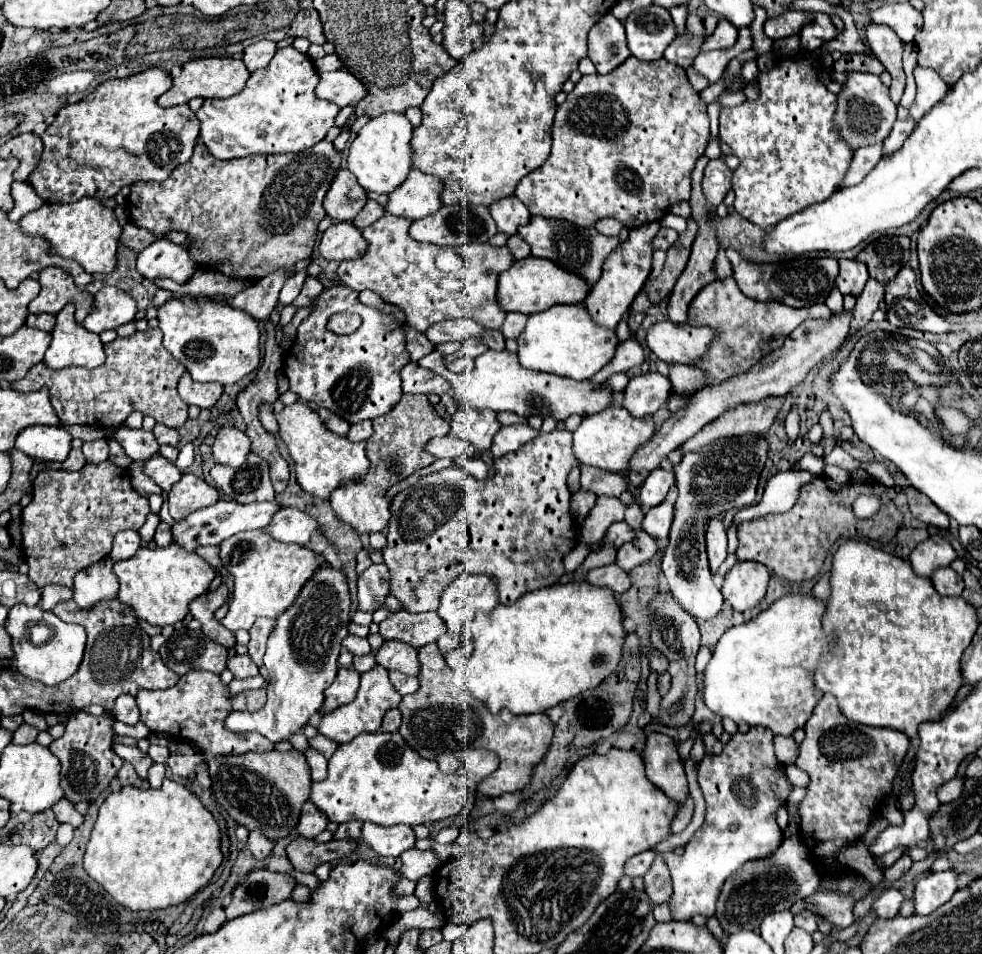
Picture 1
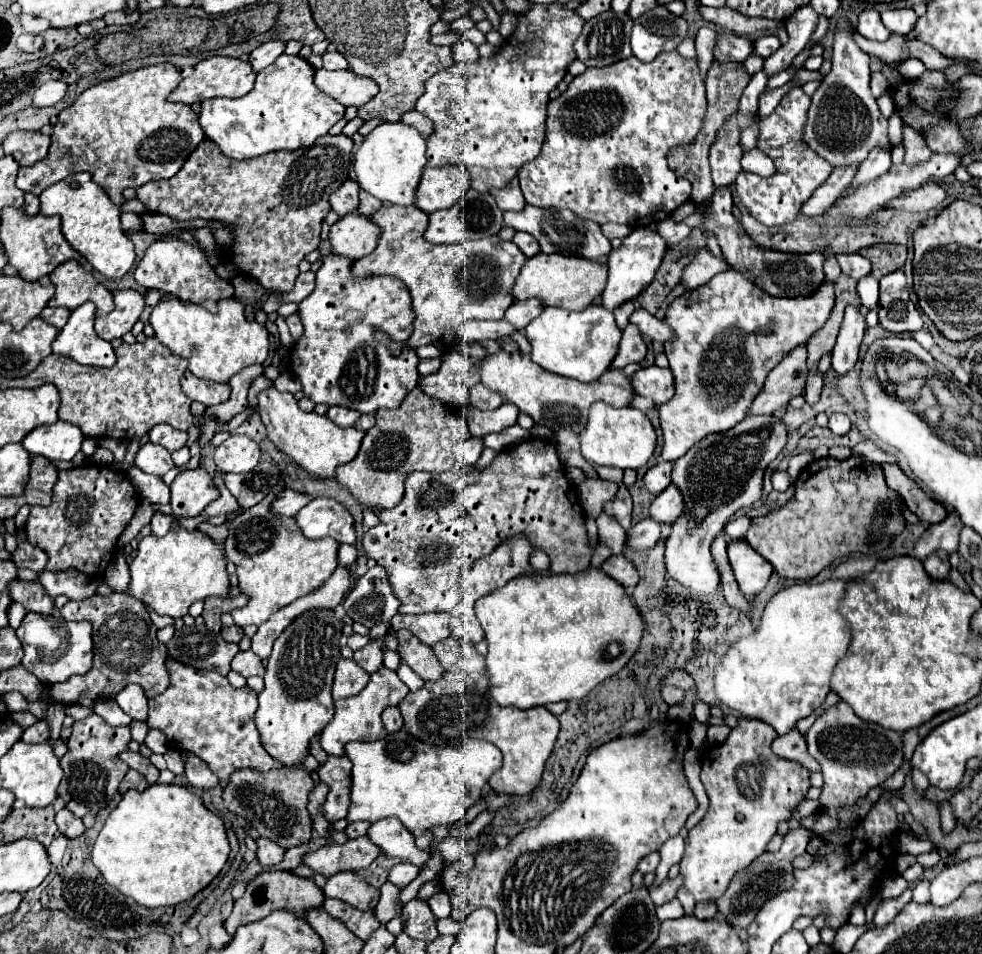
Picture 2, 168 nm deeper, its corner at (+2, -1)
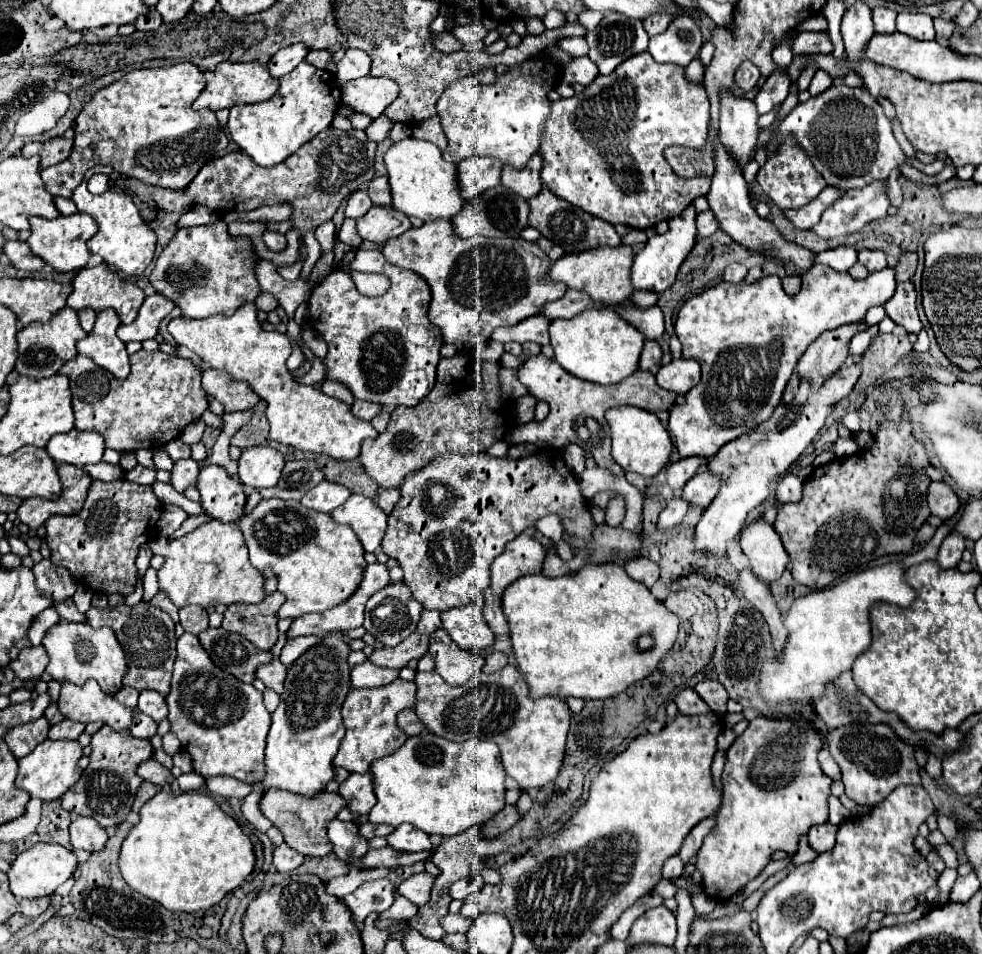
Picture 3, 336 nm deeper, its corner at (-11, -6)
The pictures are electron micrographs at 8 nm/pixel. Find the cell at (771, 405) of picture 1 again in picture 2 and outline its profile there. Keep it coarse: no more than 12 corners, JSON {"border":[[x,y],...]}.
{"border":[[806,344],[766,378],[748,416],[784,410],[806,382]]}

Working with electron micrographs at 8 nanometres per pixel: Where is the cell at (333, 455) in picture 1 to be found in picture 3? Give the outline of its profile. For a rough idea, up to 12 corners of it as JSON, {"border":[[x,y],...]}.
{"border":[[257,307],[177,317],[175,341],[265,401],[271,439],[355,459],[379,433],[301,385]]}

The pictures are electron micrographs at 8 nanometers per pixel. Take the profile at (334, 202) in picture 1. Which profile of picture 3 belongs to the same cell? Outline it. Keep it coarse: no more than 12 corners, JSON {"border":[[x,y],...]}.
{"border":[[355,191],[349,197],[345,217],[359,219],[371,199],[365,191]]}

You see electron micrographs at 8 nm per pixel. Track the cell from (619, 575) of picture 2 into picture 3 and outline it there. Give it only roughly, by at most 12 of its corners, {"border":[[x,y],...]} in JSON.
{"border":[[647,557],[627,561],[631,579],[647,587],[659,579],[659,565]]}

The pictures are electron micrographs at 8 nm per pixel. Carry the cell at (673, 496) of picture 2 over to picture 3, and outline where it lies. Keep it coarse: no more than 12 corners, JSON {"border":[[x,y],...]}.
{"border":[[699,471],[685,487],[683,499],[707,507],[719,491],[711,471]]}

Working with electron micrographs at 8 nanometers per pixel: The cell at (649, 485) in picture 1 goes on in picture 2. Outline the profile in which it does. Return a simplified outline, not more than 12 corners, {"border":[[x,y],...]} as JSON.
{"border":[[658,462],[644,474],[644,486],[660,494],[670,486],[672,462]]}

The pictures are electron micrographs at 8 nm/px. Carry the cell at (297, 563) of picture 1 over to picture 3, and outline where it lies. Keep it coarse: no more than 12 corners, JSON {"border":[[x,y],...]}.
{"border":[[299,501],[239,519],[251,563],[277,577],[279,617],[345,603],[363,581],[351,527]]}

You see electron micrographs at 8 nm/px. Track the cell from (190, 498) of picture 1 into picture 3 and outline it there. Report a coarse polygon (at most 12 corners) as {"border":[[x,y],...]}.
{"border":[[203,467],[197,489],[209,517],[233,523],[247,495],[223,467]]}

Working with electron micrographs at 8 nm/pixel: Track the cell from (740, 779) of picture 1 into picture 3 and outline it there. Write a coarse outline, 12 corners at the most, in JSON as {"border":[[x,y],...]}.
{"border":[[757,717],[729,747],[695,863],[731,899],[827,821],[809,719]]}

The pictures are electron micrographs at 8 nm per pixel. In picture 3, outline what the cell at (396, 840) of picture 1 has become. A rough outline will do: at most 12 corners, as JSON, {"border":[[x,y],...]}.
{"border":[[403,823],[389,837],[397,851],[433,849],[429,835]]}

